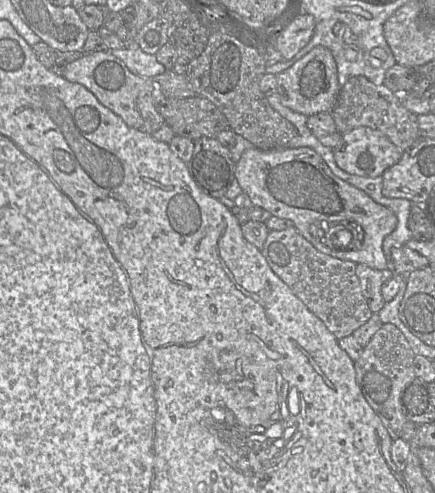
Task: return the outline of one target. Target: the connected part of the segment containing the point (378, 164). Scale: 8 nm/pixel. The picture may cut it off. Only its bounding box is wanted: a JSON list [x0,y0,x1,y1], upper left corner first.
[333,126,403,177]

